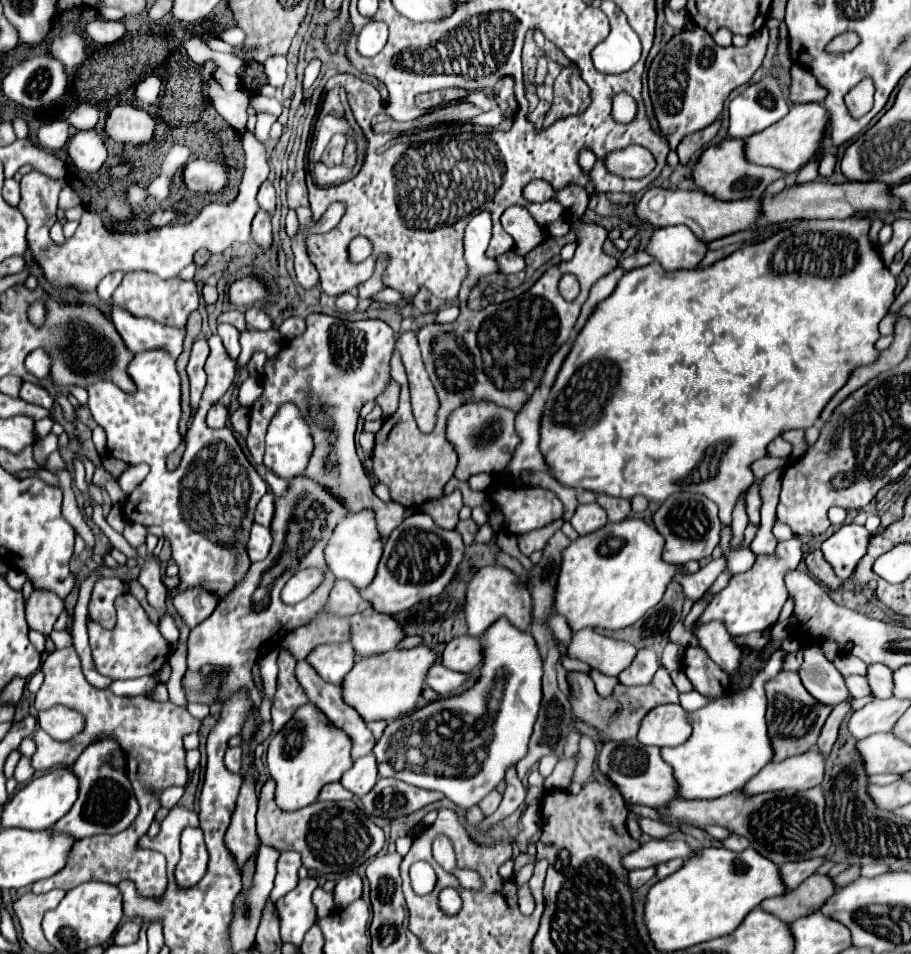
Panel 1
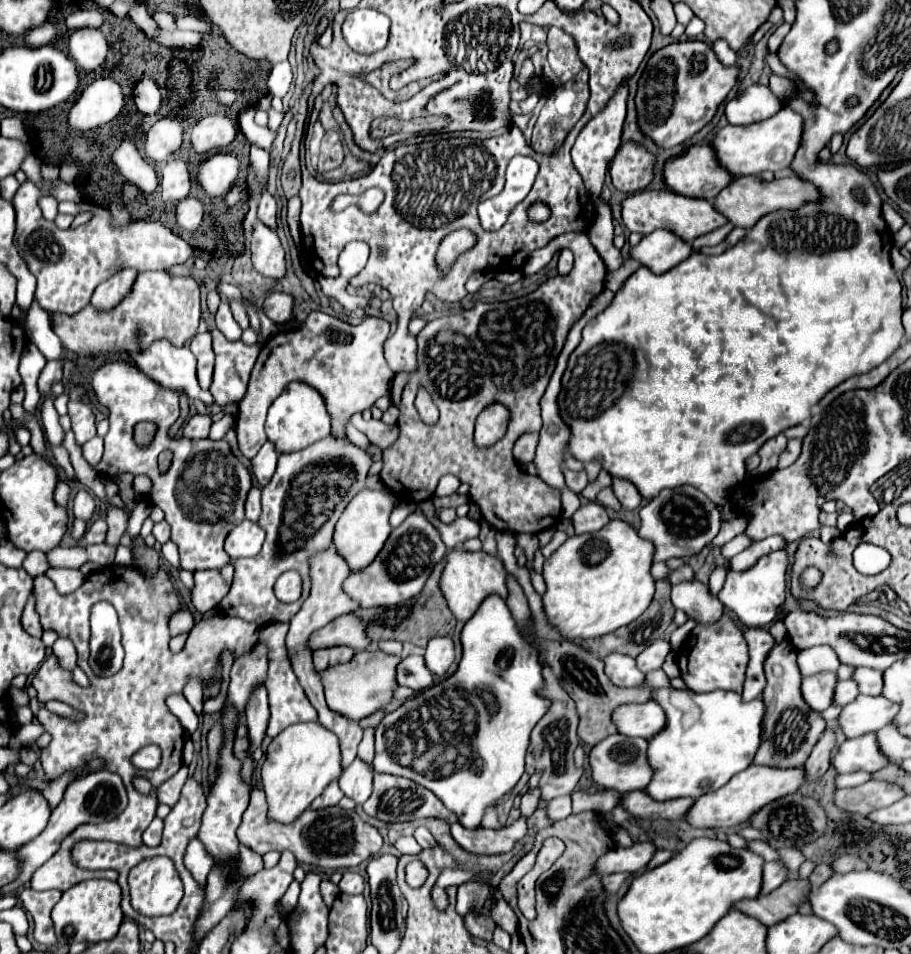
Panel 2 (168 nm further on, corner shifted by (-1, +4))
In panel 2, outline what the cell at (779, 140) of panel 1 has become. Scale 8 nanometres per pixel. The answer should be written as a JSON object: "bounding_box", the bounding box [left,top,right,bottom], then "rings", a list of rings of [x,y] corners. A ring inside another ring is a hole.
{"bounding_box":[711,107,803,177],"rings":[[[783,107],[777,115],[769,117],[767,121],[745,125],[745,127],[727,125],[719,129],[711,145],[717,151],[719,163],[725,165],[725,169],[731,171],[735,177],[761,175],[763,171],[775,173],[791,165],[801,145],[801,133],[803,133],[803,117],[791,107]]]}

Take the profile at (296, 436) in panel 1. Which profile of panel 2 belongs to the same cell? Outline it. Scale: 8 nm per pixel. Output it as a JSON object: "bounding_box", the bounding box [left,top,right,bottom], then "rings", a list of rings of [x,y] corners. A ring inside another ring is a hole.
{"bounding_box":[265,383,331,455],"rings":[[[291,383],[269,407],[267,425],[265,425],[267,439],[275,445],[275,451],[279,455],[283,453],[295,453],[301,451],[319,439],[325,439],[331,433],[329,413],[325,409],[325,403],[321,401],[321,395],[313,391],[313,387],[303,383]]]}

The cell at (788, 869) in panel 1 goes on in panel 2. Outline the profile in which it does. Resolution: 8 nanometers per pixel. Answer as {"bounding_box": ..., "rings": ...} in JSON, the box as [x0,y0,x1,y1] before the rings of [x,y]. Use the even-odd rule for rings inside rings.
{"bounding_box":[761,859,789,893],"rings":[[[783,859],[765,863],[765,867],[763,867],[763,887],[761,887],[761,893],[771,893],[777,887],[781,887],[787,881],[787,875],[789,875],[789,871],[787,871],[787,865],[783,863]]]}

